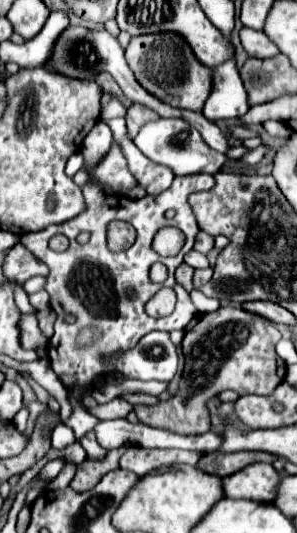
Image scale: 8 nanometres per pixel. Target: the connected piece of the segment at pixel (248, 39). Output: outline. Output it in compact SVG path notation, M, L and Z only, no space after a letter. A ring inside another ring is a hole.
M241 28L239 36L241 36L241 44L249 56L271 58L271 56L279 54L279 50L273 46L273 42L269 42L269 38L263 32L257 32L251 28Z

